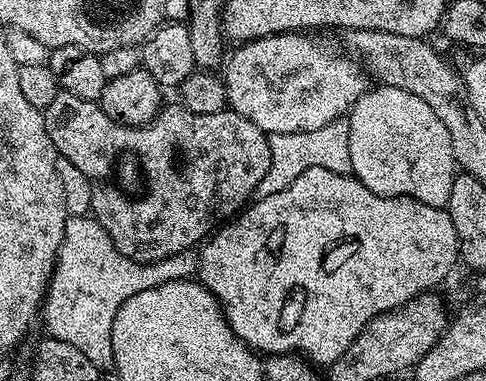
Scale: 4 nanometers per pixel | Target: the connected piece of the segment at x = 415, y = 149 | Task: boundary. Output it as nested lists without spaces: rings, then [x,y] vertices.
[[[375,85],[364,91],[351,106],[345,122],[351,174],[361,181],[361,185],[365,185],[365,189],[381,197],[405,197],[425,205],[446,208],[457,174],[453,141],[449,141],[449,129],[445,129],[441,117],[437,117],[437,113],[433,113],[433,109],[429,109],[421,97],[413,97],[413,93],[405,93],[405,89]]]

